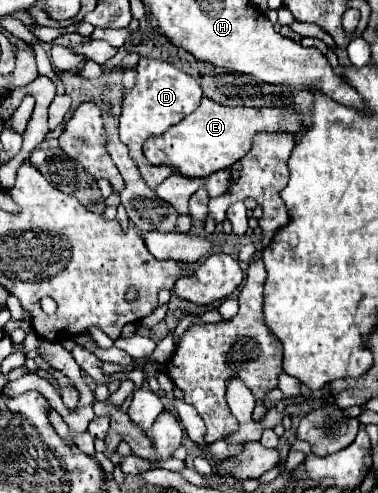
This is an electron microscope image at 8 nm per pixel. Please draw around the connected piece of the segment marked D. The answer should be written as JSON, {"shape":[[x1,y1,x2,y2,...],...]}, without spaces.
{"shape":[[141,58,137,66,137,84,131,88,123,100,123,112,121,112,121,124,119,124,119,138,129,148,129,156,133,158,135,166,139,168,145,184,155,190,165,178,169,178,175,170,171,164,149,164,149,160,143,156,143,144,153,138,161,136,169,130,169,126,181,122,187,114,197,110,201,102,201,86,197,80,179,68,175,68,169,62,161,62,155,58]]}

